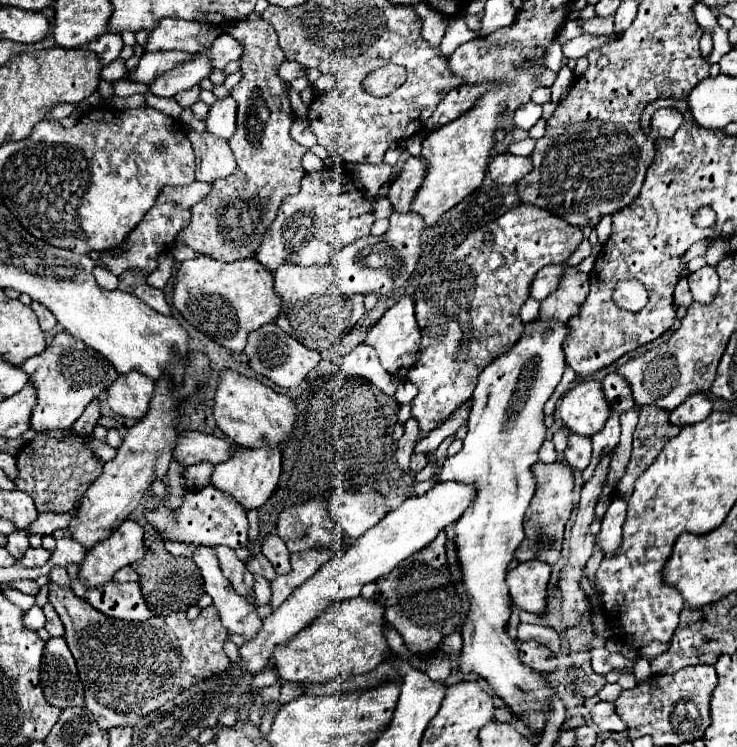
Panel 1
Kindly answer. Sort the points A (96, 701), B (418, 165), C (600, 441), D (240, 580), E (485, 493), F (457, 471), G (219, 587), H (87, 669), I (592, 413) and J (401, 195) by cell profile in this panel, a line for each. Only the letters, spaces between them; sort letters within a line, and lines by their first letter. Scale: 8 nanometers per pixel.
A H
B J
C
D
E F
G
I

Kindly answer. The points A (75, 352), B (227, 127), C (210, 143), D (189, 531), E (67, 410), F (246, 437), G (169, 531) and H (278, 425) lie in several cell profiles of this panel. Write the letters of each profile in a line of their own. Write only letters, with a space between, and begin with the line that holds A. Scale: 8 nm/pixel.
A E
B
C
D G
F H

